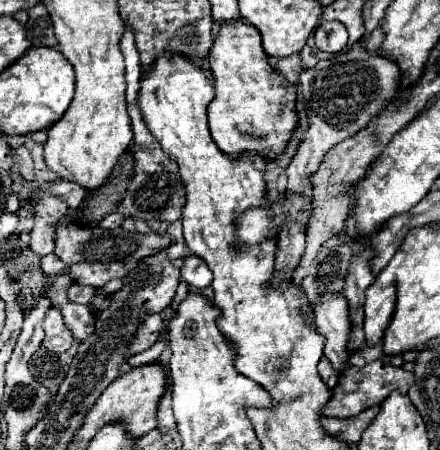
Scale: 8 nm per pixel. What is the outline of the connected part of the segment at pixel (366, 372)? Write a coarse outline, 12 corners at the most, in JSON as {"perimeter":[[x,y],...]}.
{"perimeter":[[375,360],[349,364],[325,416],[357,416],[393,390],[407,394],[411,372]]}

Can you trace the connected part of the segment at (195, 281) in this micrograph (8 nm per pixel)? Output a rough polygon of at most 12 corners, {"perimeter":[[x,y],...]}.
{"perimeter":[[189,254],[181,278],[195,288],[211,284],[205,260]]}

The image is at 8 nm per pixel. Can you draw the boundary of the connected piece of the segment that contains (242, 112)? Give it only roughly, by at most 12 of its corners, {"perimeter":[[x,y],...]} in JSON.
{"perimeter":[[223,22],[209,52],[211,136],[231,158],[281,156],[295,84],[255,26]]}

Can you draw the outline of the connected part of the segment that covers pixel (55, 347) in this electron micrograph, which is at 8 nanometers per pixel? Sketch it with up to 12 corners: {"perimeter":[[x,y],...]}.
{"perimeter":[[61,312],[45,316],[43,348],[53,354],[67,352],[73,336]]}

